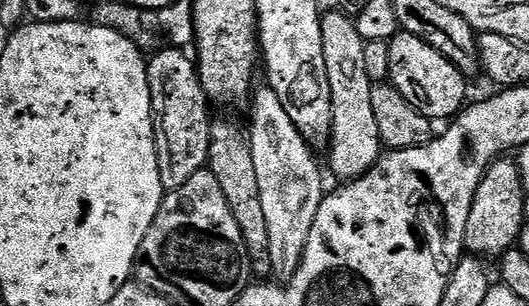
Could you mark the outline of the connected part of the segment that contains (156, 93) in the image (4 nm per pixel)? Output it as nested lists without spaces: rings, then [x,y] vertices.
[[[169,46],[163,49],[163,52],[149,57],[146,78],[150,84],[150,111],[154,116],[154,145],[158,148],[158,177],[166,192],[175,192],[180,186],[184,186],[184,182],[188,182],[188,178],[192,178],[192,174],[206,168],[212,115],[210,116],[207,98],[202,93],[195,61],[191,57],[189,60],[183,49]]]

